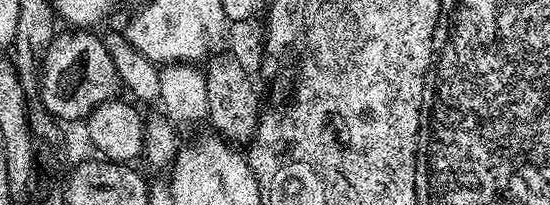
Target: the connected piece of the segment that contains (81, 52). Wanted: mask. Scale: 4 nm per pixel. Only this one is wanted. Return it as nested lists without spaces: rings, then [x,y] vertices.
[[[67,31],[60,32],[52,39],[51,46],[45,51],[42,68],[39,71],[38,100],[43,100],[42,108],[55,119],[63,121],[82,122],[101,103],[112,100],[115,93],[121,89],[117,67],[109,57],[109,51],[105,51],[105,43],[102,36],[95,31]]]

